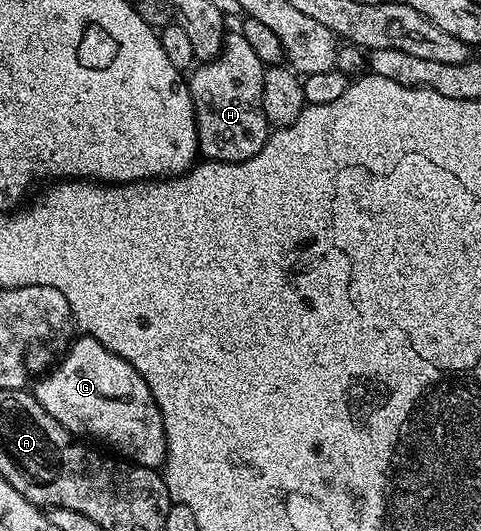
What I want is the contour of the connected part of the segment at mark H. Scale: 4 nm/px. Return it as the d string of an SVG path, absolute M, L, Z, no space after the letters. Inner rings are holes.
M233 30L226 35L216 58L198 63L188 73L187 83L197 123L197 150L205 160L220 160L223 164L243 162L263 150L271 131L261 101L266 67L255 50L251 50L247 38Z

